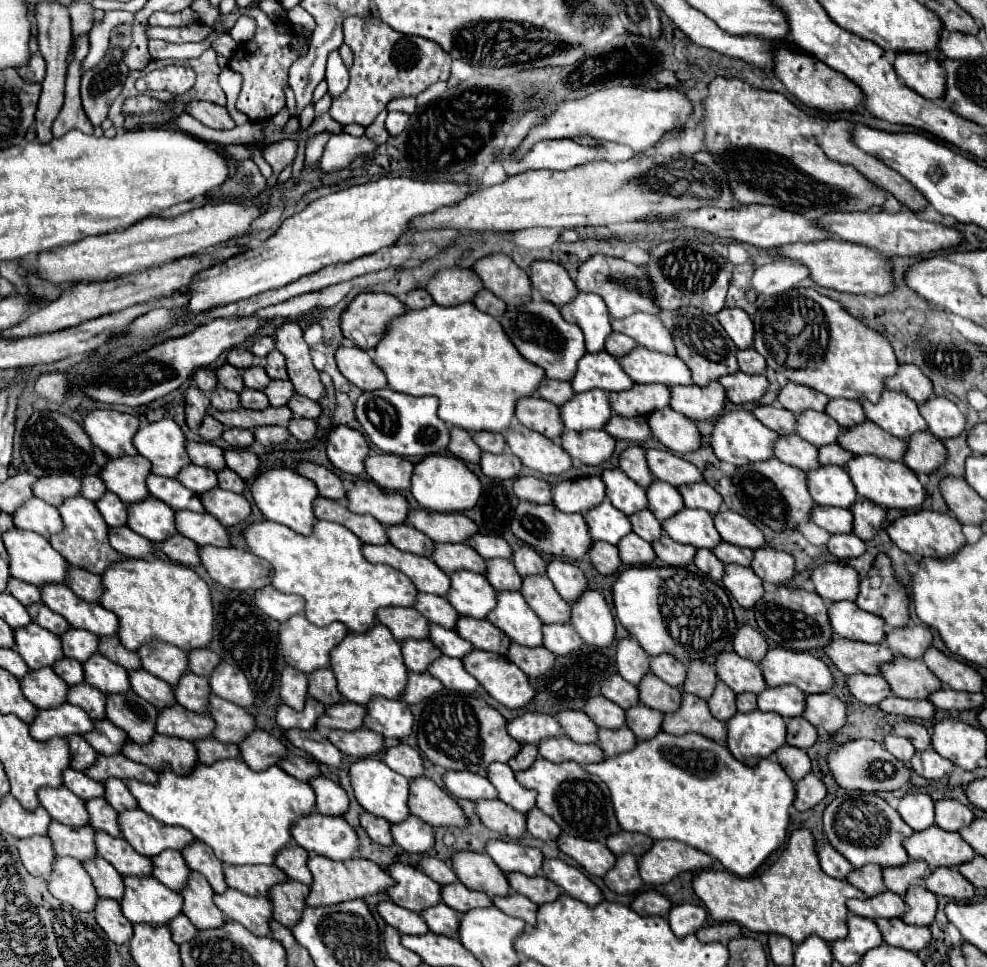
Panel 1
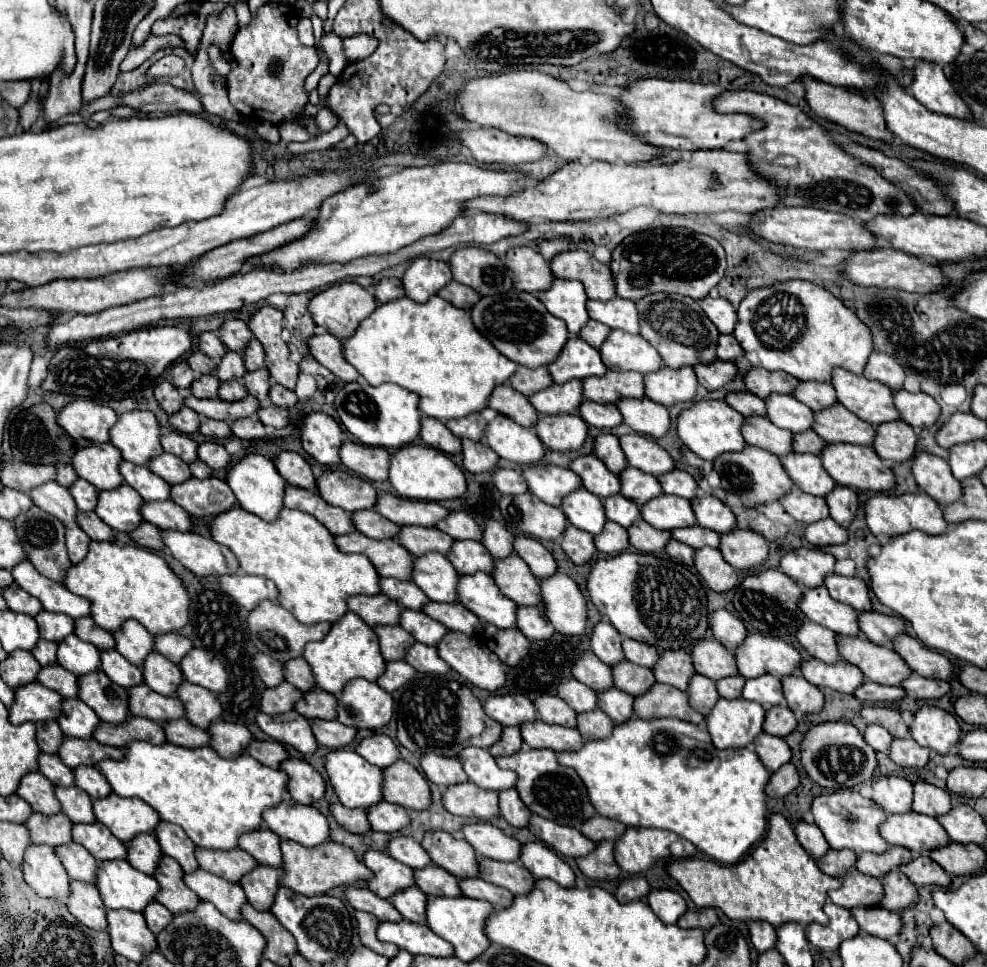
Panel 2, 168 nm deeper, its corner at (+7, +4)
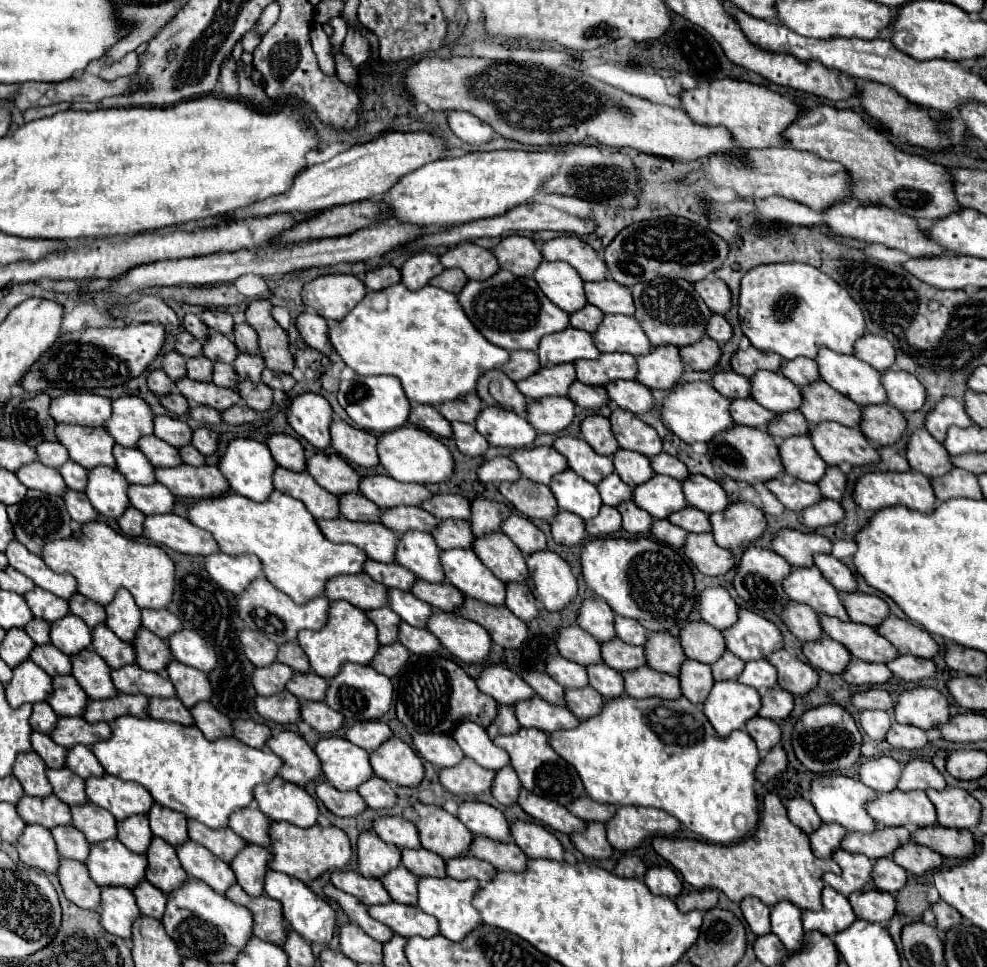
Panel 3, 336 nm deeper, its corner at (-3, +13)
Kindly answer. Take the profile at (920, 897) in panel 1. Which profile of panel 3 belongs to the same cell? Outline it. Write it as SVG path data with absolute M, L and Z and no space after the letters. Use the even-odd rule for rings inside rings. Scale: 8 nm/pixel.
M881 858L873 862L871 878L879 890L895 894L905 886L907 872L901 866L897 866L891 858Z

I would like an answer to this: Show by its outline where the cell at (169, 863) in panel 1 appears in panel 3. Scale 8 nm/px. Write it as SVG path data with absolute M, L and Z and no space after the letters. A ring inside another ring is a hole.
M135 814L135 816L129 816L125 820L119 820L117 822L117 838L129 850L133 850L137 854L145 854L149 848L149 840L153 838L147 816Z

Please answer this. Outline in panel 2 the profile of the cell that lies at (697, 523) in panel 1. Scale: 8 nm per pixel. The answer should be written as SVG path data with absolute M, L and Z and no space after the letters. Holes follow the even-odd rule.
M663 495L651 499L651 503L641 507L641 517L655 529L665 529L665 531L697 525L691 503L675 495Z

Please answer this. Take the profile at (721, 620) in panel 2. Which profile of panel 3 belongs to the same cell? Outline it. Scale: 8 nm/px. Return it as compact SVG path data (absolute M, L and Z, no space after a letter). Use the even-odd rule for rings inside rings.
M707 588L697 596L699 616L703 622L725 630L733 620L737 620L737 604L725 588Z

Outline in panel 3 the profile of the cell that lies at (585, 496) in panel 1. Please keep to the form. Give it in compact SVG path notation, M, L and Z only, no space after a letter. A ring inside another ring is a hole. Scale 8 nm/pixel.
M551 446L521 448L521 450L515 450L509 458L517 464L523 478L539 484L549 484L551 476L567 470L567 462Z

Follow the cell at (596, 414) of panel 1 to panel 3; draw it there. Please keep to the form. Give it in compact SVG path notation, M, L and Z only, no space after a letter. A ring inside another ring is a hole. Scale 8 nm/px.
M557 364L553 368L539 368L525 380L517 382L519 392L525 398L543 398L543 396L567 396L569 386L575 382L573 364Z

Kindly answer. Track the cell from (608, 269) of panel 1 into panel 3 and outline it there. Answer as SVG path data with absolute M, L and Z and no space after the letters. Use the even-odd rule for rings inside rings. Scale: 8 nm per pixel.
M559 236L547 240L541 246L541 254L545 260L561 260L571 264L583 280L595 282L607 276L605 262L595 254L595 250L587 242L579 240L577 236Z

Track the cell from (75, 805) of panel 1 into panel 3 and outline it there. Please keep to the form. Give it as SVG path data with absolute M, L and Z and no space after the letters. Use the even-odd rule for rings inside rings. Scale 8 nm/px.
M21 752L13 764L13 776L21 782L23 792L29 796L49 796L49 780L45 776L45 762L35 752Z

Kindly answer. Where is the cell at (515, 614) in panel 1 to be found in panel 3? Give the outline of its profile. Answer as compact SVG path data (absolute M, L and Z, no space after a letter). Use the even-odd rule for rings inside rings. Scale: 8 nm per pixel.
M453 548L441 552L441 566L449 584L461 594L475 600L501 606L505 600L505 584L497 580L473 550Z

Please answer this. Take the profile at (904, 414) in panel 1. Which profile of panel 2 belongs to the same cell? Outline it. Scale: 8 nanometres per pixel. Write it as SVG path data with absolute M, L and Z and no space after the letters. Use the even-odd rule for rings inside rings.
M835 369L833 387L837 391L837 399L841 405L845 405L859 419L875 427L901 419L893 403L891 387L881 381L855 377L853 373Z

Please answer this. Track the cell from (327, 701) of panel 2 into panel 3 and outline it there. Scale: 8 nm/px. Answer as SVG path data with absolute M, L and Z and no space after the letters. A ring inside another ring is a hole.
M295 672L293 674L293 680L289 680L285 684L285 688L301 698L301 700L323 700L325 698L325 688L327 688L327 680L313 674L313 672Z

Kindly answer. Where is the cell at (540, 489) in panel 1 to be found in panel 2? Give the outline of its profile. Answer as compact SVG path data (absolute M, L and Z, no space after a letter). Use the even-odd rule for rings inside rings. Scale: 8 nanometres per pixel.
M497 469L497 471L493 471L493 483L503 495L519 495L519 493L529 491L523 475L515 469Z

